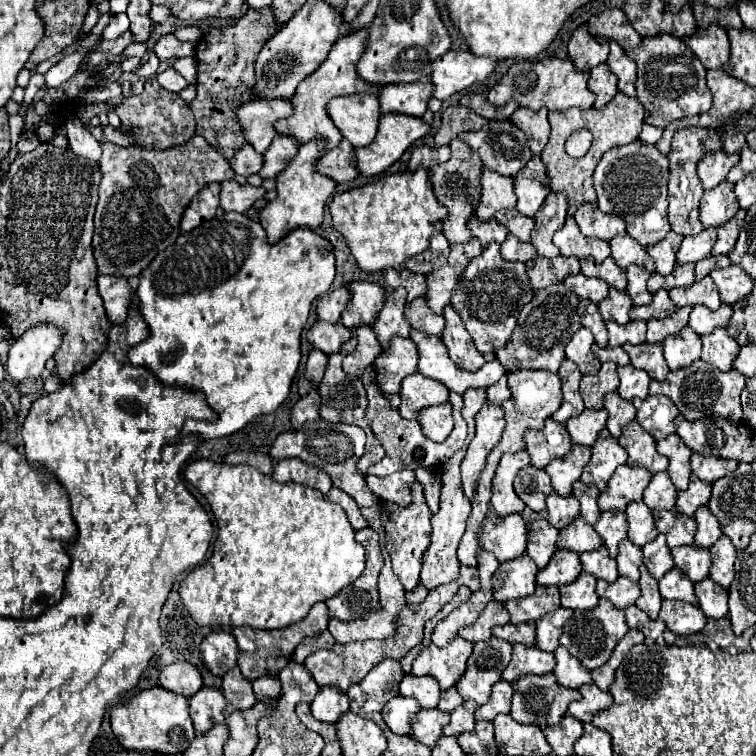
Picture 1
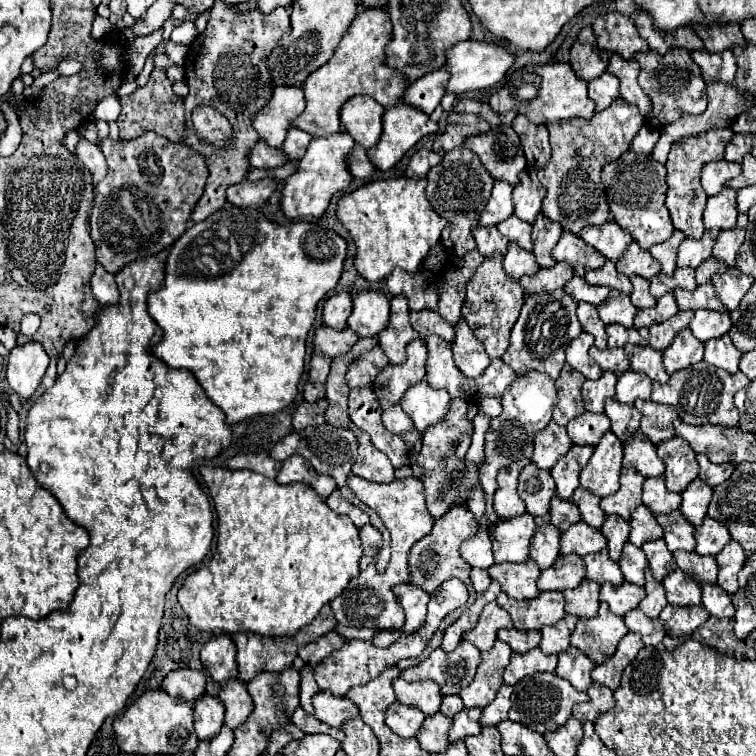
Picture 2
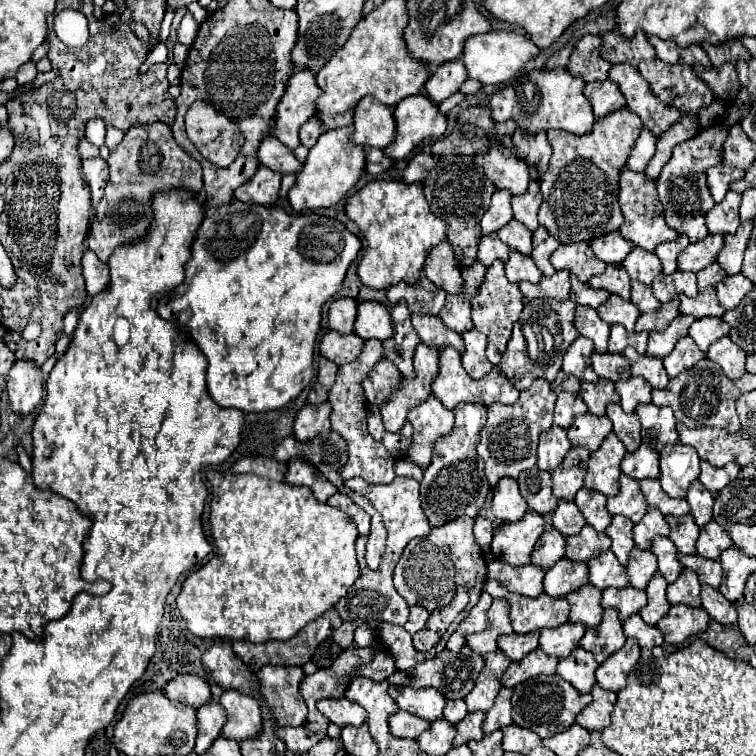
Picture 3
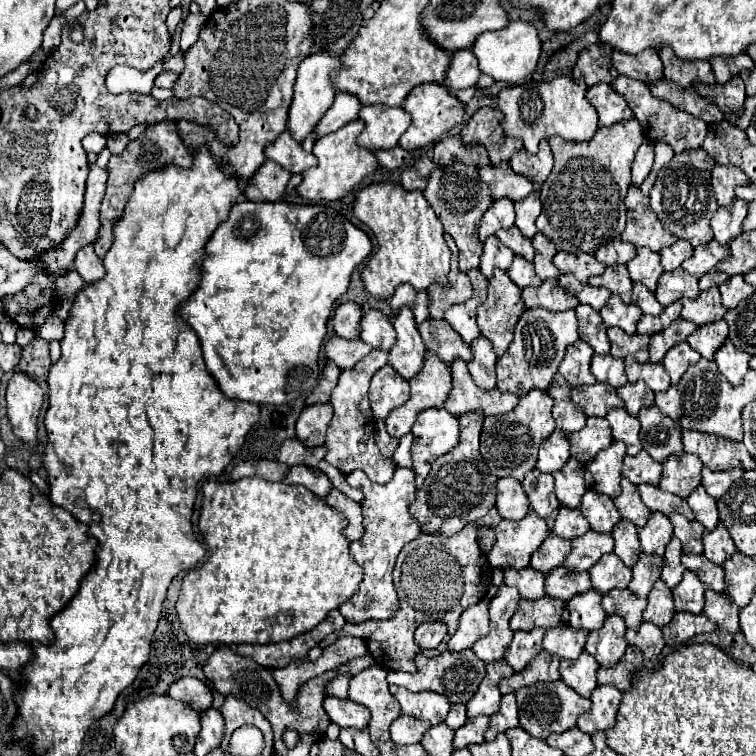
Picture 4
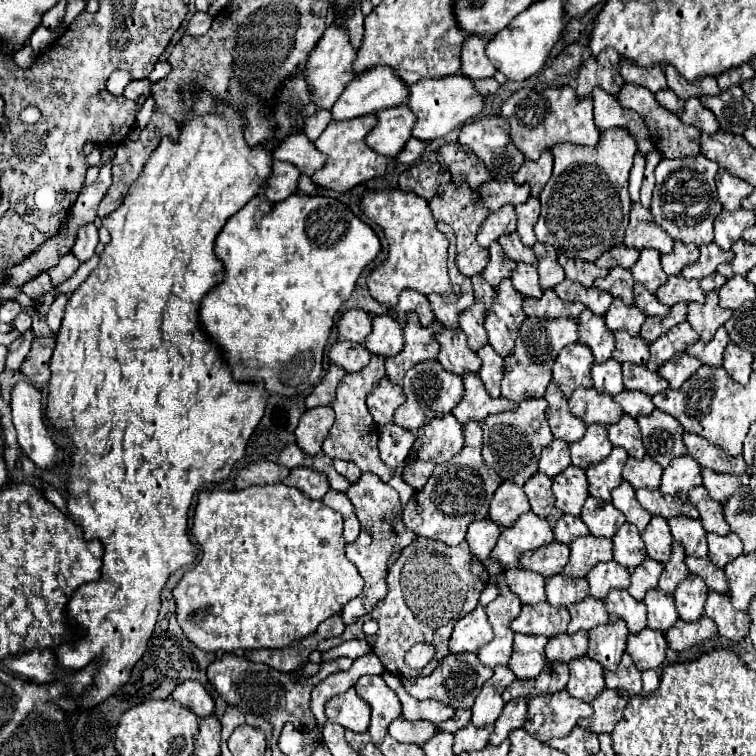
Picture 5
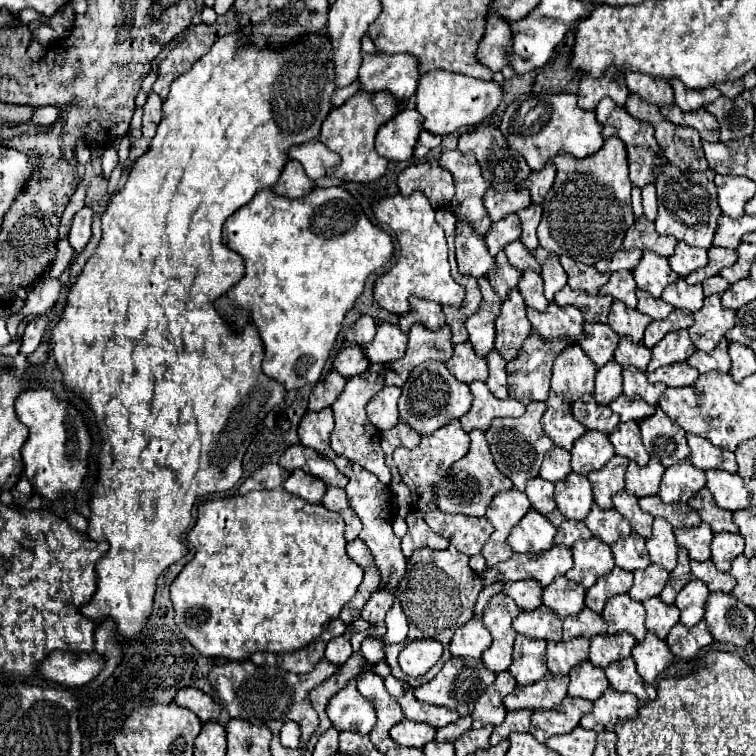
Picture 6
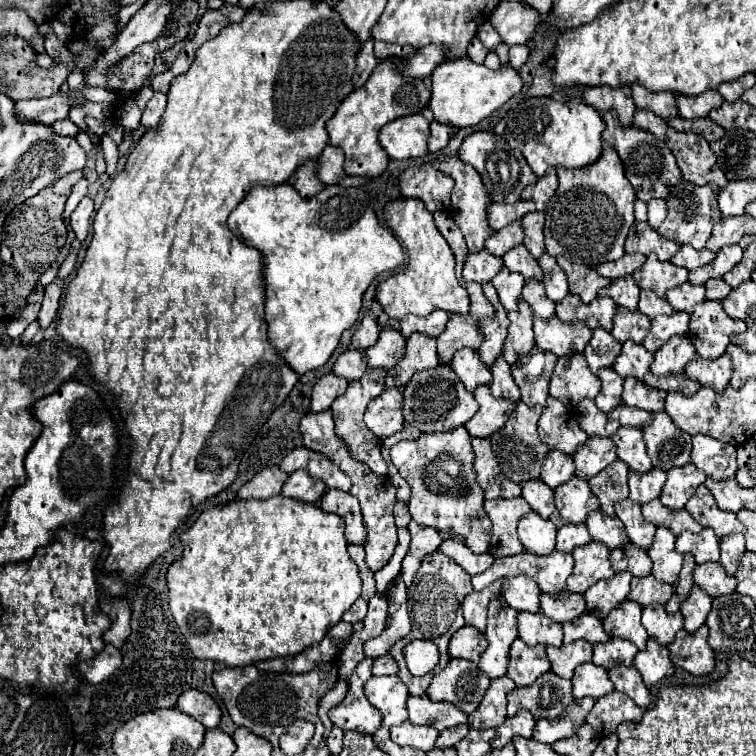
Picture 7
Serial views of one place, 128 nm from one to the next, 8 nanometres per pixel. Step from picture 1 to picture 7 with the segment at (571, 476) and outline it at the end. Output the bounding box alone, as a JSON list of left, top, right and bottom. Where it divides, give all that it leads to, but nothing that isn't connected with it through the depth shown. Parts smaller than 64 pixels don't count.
[554,476,598,524]

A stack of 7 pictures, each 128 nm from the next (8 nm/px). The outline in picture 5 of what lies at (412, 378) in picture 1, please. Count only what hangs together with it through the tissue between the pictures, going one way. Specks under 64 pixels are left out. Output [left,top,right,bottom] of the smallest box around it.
[402,414,462,490]

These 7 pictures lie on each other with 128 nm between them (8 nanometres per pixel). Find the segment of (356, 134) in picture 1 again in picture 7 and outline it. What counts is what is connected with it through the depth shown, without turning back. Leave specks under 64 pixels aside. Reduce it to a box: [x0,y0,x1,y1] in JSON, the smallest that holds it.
[378,114,428,160]

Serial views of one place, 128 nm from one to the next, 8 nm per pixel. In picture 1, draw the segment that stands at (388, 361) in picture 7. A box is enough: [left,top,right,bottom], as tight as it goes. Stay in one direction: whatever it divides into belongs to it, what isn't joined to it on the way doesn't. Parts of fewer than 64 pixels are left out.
[342,282,386,328]

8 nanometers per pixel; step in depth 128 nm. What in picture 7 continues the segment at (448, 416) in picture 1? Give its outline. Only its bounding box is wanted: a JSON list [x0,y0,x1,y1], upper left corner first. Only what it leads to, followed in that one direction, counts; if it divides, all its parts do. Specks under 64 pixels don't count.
[400,438,522,588]

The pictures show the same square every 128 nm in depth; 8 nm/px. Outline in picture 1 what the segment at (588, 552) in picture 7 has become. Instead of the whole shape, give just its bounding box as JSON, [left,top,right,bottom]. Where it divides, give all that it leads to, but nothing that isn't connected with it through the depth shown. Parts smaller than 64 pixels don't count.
[556,516,602,554]

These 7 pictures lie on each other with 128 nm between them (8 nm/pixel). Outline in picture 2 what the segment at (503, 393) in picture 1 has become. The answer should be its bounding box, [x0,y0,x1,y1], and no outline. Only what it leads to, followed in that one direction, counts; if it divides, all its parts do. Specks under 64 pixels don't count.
[480,398,502,418]

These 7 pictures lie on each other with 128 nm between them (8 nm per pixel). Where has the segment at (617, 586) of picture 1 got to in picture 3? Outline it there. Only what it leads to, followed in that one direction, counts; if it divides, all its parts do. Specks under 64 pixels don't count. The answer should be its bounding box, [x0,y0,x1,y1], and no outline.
[602,586,646,620]

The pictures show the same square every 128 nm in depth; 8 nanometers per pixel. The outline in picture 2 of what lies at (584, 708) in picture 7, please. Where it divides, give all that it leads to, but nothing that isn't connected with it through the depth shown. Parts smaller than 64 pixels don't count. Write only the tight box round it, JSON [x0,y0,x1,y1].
[510,674,588,734]

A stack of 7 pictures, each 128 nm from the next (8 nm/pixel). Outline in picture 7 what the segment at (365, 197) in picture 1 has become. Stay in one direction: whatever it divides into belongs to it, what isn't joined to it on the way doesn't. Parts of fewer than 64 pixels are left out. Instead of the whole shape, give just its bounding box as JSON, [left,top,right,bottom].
[376,198,470,320]

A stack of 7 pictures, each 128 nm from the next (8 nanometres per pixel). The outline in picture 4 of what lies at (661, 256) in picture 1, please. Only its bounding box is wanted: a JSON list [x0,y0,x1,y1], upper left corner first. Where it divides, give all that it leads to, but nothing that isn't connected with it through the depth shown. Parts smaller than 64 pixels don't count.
[660,240,692,272]

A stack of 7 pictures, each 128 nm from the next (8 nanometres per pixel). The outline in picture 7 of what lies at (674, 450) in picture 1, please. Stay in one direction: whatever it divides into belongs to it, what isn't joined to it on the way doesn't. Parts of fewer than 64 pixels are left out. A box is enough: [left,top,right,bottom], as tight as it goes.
[660,464,706,510]

